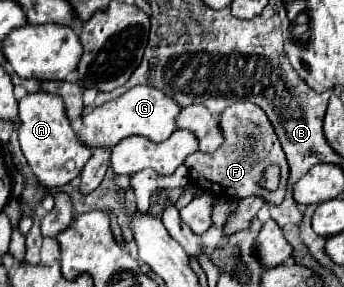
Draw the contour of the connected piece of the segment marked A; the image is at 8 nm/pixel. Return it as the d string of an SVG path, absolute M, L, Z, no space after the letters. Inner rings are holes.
M47 92L27 94L19 100L19 120L19 144L33 174L37 176L37 182L47 188L69 184L83 170L83 164L91 156L91 148L81 144L75 136L65 112L63 98L59 94Z

